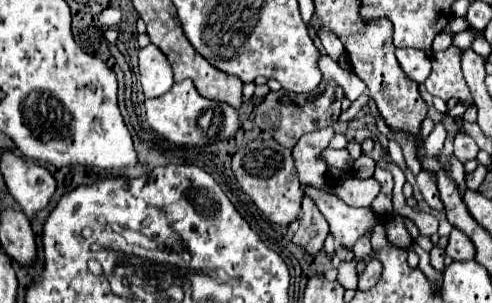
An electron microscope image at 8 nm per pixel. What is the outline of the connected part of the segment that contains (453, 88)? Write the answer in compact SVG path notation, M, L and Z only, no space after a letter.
M448 47L444 51L438 51L432 55L432 73L424 81L430 95L440 97L444 101L448 99L472 99L470 89L464 81L464 75L460 73L460 53L458 47Z

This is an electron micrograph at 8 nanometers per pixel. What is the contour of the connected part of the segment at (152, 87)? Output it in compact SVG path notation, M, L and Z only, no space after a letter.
M152 43L138 51L138 73L146 97L160 97L174 83L168 59Z

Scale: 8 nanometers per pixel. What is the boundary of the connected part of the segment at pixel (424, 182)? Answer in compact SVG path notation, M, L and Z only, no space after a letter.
M420 171L418 175L418 187L420 187L420 193L424 197L424 201L434 209L434 211L444 211L444 205L438 197L438 189L436 189L436 181L434 181L434 175L428 173L428 171Z

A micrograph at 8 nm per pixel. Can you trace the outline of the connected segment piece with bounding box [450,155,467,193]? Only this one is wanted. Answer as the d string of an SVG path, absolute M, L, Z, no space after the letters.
M454 156L450 157L450 164L451 164L451 176L458 185L458 188L461 193L467 190L465 184L465 169L464 165Z

